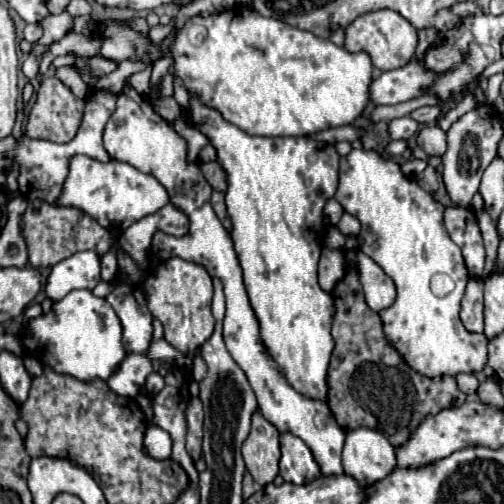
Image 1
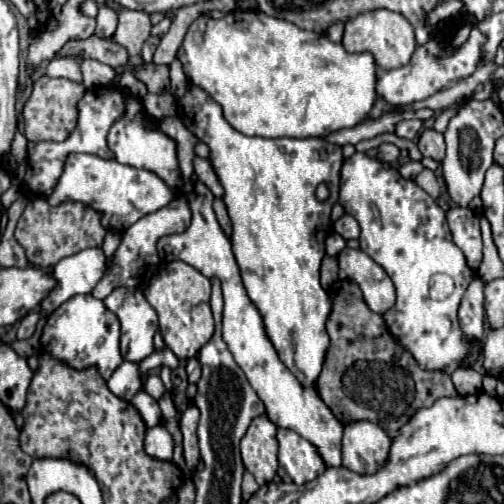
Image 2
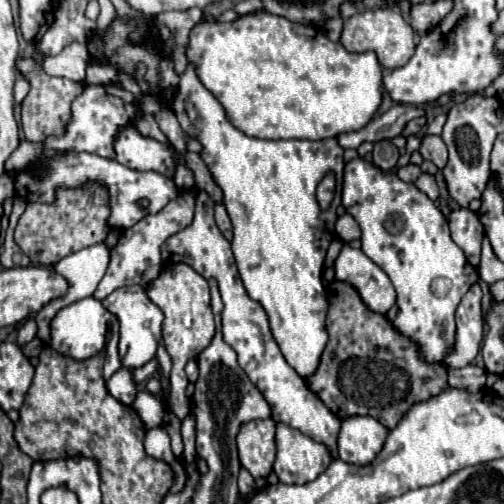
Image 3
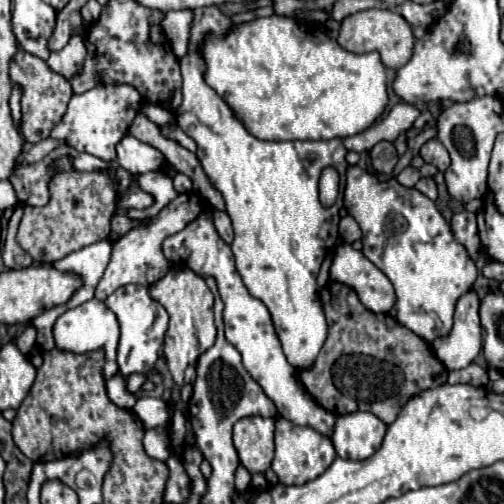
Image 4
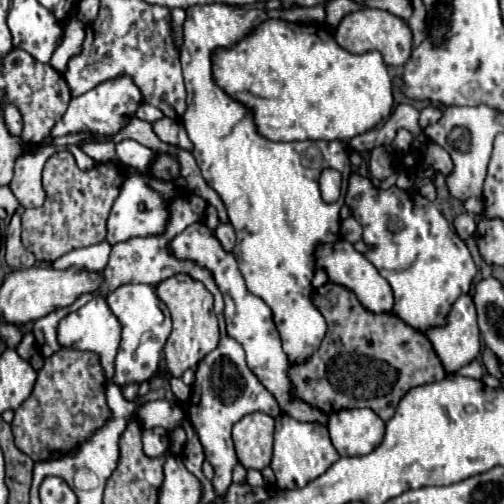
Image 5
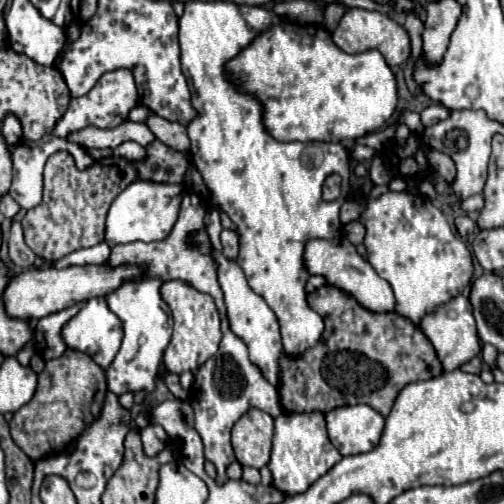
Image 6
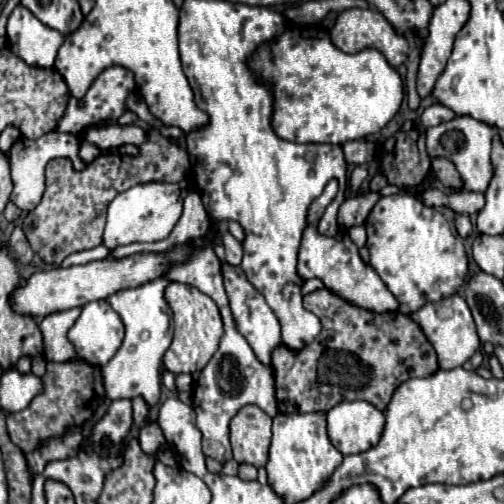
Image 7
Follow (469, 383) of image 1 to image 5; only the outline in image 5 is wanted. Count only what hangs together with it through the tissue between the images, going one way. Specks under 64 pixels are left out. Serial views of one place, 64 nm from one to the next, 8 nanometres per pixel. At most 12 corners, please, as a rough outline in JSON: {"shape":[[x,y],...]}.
{"shape":[[478,360],[460,368],[458,376],[482,380],[484,370]]}

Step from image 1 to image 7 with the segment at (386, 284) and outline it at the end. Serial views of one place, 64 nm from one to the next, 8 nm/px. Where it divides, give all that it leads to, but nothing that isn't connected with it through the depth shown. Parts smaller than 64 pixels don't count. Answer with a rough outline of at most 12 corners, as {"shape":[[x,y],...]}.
{"shape":[[338,180],[310,208],[298,274],[370,312],[398,300],[360,258],[348,234],[316,232],[316,216],[334,200]]}

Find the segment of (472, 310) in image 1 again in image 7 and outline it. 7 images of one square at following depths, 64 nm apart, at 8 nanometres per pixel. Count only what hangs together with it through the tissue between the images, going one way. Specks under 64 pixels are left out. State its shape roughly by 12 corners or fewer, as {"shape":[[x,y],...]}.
{"shape":[[466,300],[426,304],[412,320],[442,370],[480,350]]}

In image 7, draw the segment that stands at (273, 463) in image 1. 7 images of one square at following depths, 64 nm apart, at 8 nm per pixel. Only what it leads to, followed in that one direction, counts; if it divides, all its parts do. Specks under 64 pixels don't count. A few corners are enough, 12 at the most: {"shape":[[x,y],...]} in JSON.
{"shape":[[244,406],[230,422],[240,464],[266,466],[272,418]]}

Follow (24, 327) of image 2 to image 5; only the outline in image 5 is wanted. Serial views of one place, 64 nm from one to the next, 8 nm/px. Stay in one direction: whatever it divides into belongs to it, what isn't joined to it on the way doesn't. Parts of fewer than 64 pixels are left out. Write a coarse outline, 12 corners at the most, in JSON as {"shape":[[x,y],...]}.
{"shape":[[26,332],[16,346],[16,352],[30,360],[36,354],[34,334]]}

